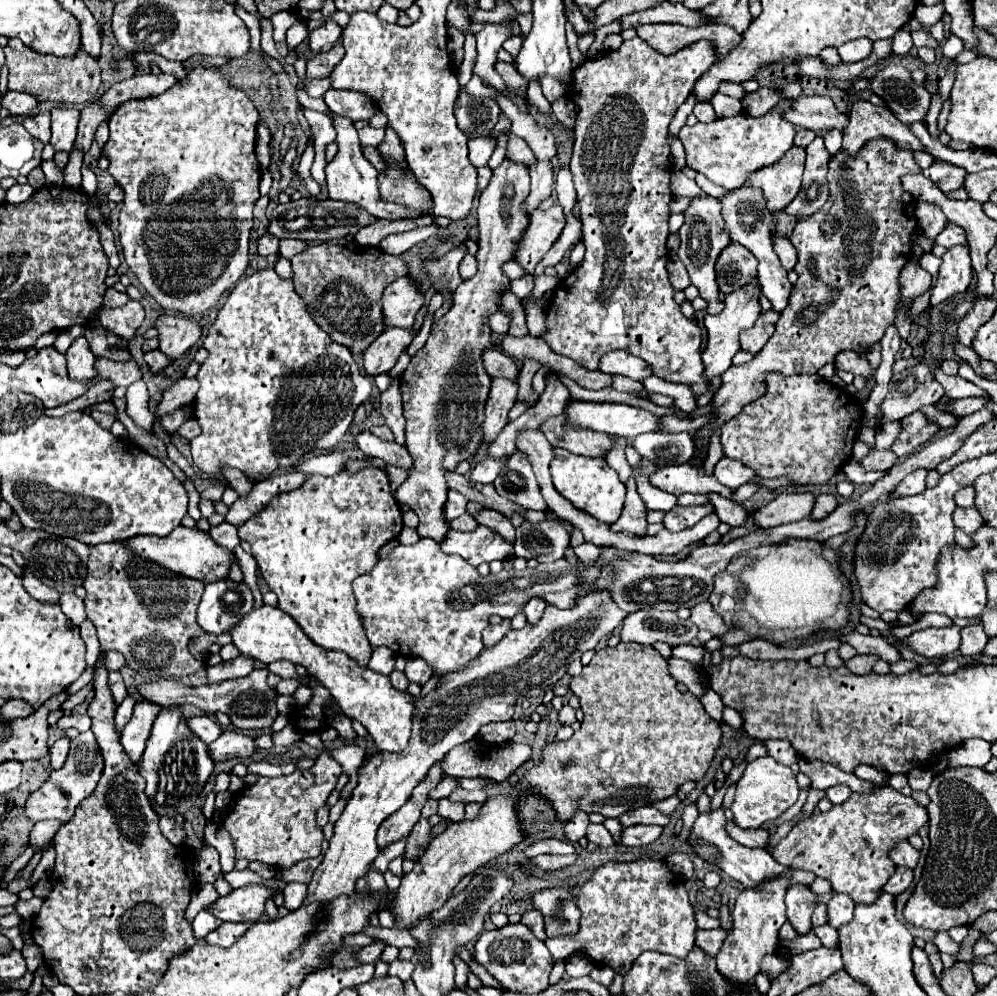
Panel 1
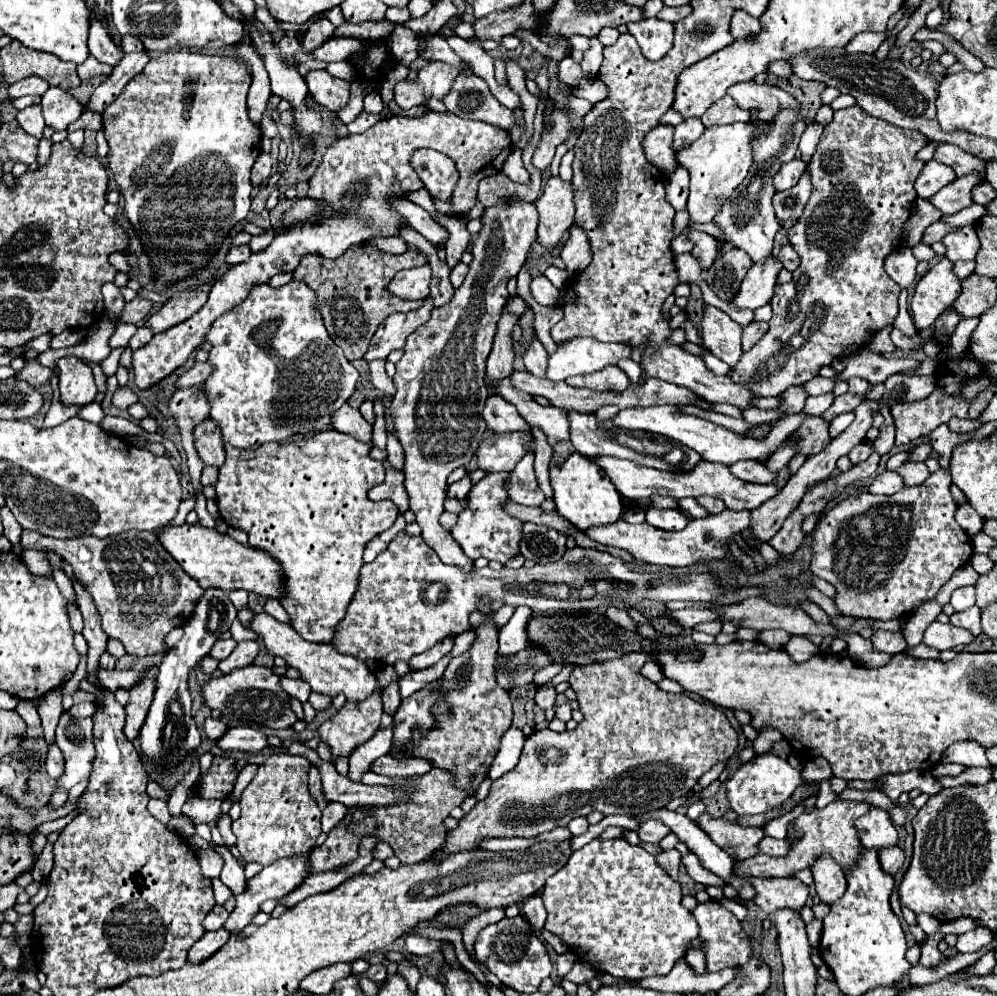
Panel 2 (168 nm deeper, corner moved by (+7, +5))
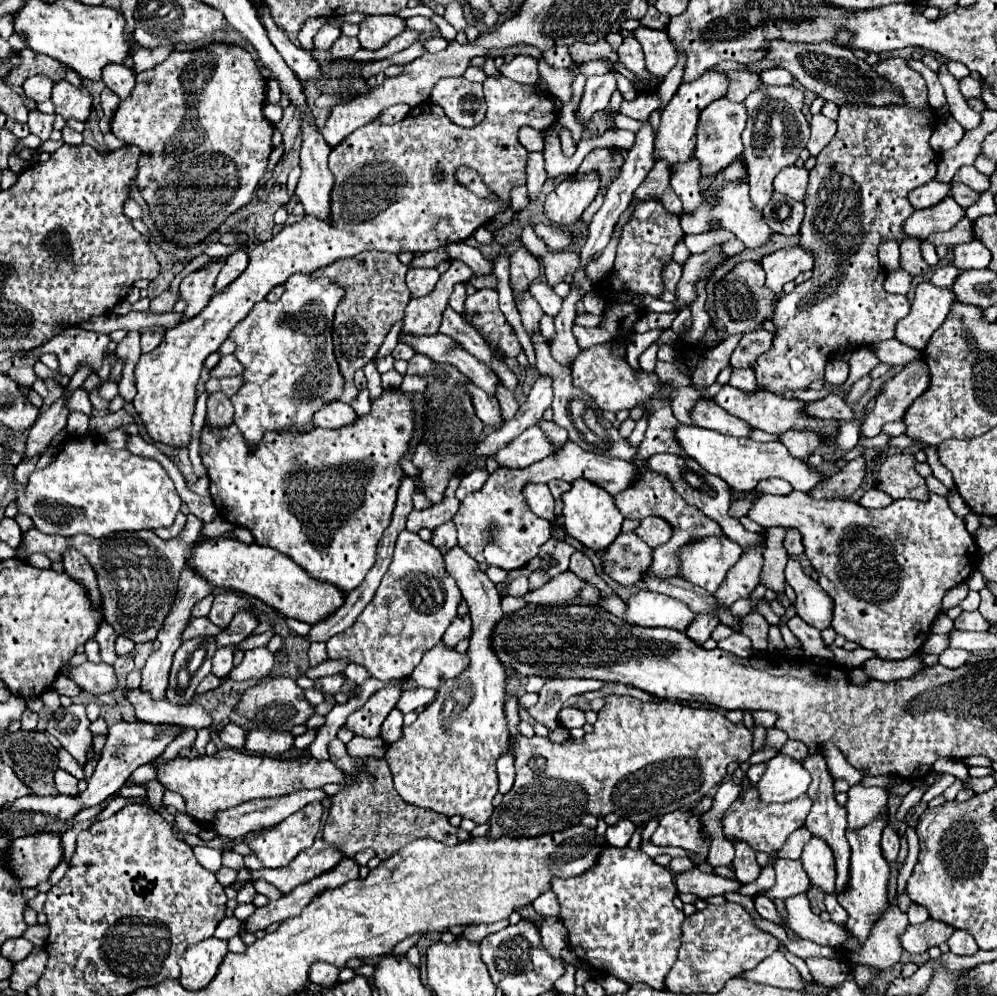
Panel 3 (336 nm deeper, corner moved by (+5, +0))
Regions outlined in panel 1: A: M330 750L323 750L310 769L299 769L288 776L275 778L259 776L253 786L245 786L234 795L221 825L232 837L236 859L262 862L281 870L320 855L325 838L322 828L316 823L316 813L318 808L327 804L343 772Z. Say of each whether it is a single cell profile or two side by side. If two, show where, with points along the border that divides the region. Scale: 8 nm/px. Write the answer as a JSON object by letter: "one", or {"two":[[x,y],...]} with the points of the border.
{"A":"one"}

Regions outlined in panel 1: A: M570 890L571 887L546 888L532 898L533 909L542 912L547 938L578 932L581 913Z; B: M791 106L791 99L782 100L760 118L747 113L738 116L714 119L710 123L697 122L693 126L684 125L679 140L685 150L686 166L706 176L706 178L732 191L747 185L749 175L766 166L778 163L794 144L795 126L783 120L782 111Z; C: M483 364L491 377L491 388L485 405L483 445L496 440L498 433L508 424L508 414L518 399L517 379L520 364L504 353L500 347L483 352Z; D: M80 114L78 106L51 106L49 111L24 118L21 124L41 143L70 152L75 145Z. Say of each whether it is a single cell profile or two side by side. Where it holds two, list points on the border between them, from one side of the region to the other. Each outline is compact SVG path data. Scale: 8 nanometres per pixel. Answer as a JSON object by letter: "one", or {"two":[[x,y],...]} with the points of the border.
{"A":"one","B":"one","C":{"two":[[491,379],[494,376],[500,376],[516,382]]},"D":{"two":[[50,110],[50,127],[49,143]]}}

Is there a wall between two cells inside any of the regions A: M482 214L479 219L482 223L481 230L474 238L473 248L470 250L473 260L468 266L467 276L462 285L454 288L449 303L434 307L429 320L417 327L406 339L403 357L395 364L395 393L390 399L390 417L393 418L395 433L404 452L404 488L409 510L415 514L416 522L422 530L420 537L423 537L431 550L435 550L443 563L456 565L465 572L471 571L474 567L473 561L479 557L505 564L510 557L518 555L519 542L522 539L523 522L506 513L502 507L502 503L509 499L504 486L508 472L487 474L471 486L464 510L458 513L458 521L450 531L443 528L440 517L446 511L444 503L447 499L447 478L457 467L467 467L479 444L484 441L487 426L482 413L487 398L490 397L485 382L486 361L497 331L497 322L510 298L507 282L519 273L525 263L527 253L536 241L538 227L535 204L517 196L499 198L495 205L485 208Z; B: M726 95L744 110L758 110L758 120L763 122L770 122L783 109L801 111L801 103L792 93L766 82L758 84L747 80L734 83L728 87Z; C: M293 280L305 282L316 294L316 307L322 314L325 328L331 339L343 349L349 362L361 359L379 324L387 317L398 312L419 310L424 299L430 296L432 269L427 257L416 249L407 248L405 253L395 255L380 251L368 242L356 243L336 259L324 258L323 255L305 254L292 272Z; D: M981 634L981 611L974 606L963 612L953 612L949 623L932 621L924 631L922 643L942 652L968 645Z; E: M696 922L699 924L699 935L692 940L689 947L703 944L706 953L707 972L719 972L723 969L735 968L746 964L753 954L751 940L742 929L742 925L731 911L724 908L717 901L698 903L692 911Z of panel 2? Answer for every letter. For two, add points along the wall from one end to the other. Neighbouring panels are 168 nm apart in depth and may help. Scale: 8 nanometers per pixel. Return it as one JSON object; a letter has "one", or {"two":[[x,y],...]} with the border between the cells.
{"A":{"two":[[450,531],[452,538],[458,546],[473,560]]},"B":"one","C":{"two":[[427,264],[422,263],[399,270],[387,285],[387,289],[399,298],[423,301]]},"D":{"two":[[949,622],[965,629],[975,638]]},"E":"one"}

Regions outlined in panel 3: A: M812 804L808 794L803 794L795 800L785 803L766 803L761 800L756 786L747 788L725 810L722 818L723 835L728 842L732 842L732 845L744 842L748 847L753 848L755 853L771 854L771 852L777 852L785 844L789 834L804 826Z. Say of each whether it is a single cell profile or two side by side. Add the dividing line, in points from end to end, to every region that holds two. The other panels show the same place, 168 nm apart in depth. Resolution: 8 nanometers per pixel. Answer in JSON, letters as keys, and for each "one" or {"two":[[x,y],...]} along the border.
{"A":"one"}

